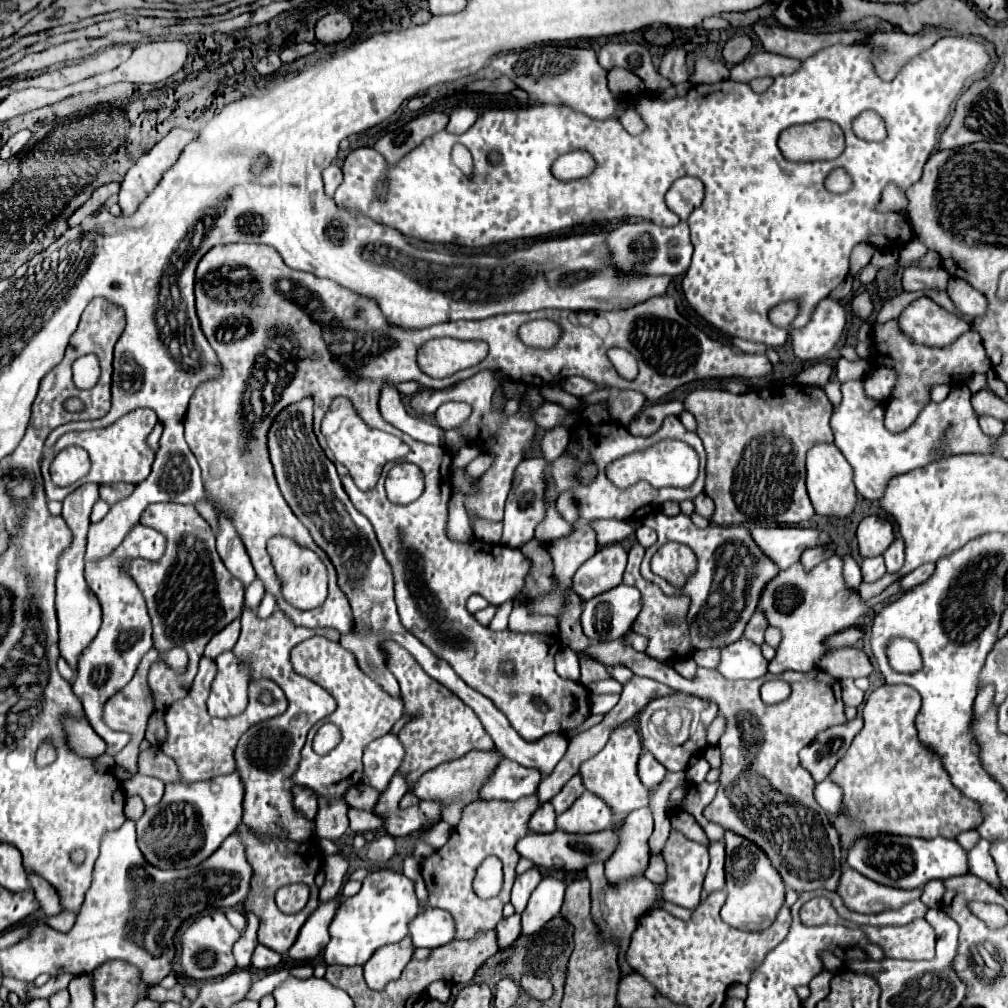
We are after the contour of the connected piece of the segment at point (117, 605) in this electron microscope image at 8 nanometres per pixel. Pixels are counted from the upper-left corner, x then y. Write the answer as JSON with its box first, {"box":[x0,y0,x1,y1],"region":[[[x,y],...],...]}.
{"box":[72,524,166,754],"region":[[[136,524],[130,534],[124,538],[124,542],[104,560],[88,564],[86,566],[86,582],[90,590],[98,596],[102,606],[102,626],[98,630],[98,636],[92,640],[92,644],[82,652],[78,660],[76,680],[72,682],[72,690],[82,702],[88,722],[94,728],[94,732],[108,744],[108,754],[120,752],[128,742],[128,732],[114,732],[102,722],[102,706],[104,702],[114,696],[118,690],[122,690],[134,676],[142,656],[152,648],[152,626],[150,616],[146,610],[146,602],[136,588],[136,584],[120,570],[120,562],[128,558],[144,558],[144,560],[160,560],[164,554],[166,538],[142,524]]]}

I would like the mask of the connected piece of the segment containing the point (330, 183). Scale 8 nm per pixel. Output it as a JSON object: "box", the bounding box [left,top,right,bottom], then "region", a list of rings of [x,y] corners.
{"box":[322,164,342,196],"region":[[[330,164],[330,166],[322,172],[322,176],[324,176],[324,188],[326,188],[326,194],[328,194],[328,196],[334,196],[336,188],[338,188],[340,182],[342,182],[342,170],[340,170],[340,166]]]}

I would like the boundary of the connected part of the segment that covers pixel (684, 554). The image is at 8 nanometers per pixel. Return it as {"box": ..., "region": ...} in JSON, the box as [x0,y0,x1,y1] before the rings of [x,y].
{"box":[652,542,696,588],"region":[[[668,542],[658,548],[652,558],[652,572],[668,580],[674,588],[682,588],[688,578],[696,574],[696,554],[678,542]]]}

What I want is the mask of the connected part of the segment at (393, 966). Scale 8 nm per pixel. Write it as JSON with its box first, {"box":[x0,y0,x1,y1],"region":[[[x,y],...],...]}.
{"box":[364,936,414,990],"region":[[[408,936],[398,944],[376,950],[376,954],[372,954],[372,958],[364,964],[366,984],[372,990],[382,990],[388,982],[396,980],[402,974],[404,966],[412,958],[412,952],[414,952],[414,946]]]}

